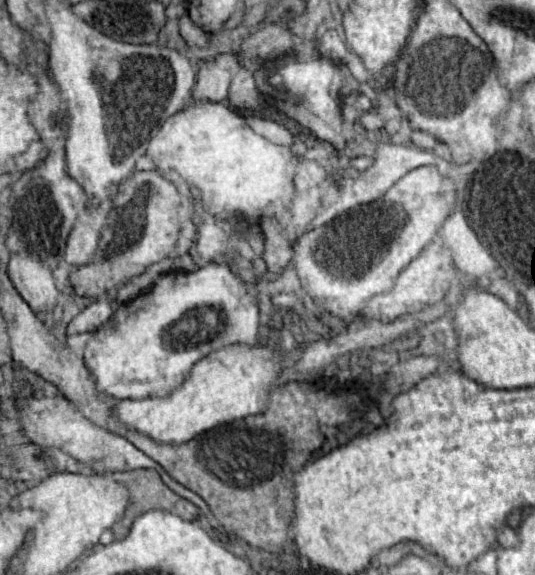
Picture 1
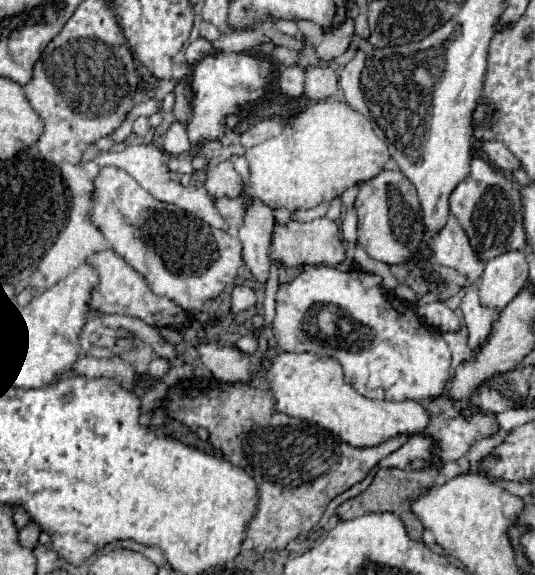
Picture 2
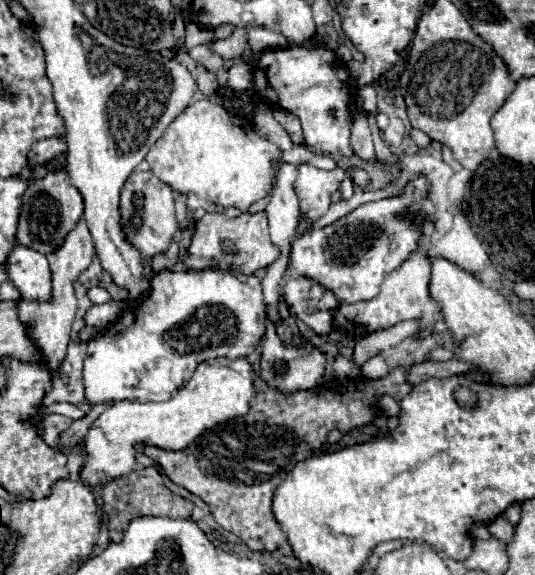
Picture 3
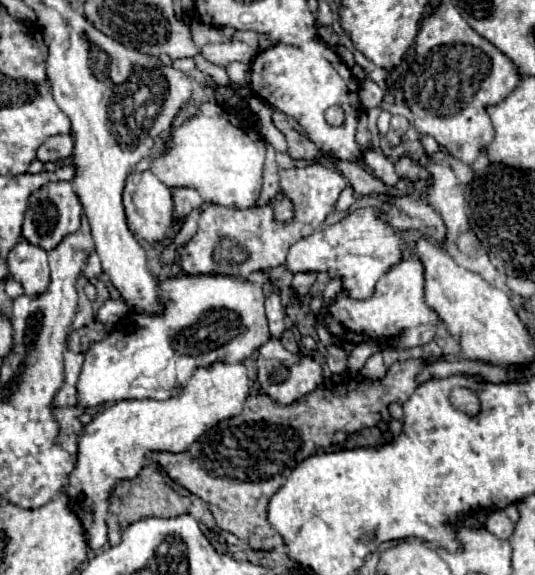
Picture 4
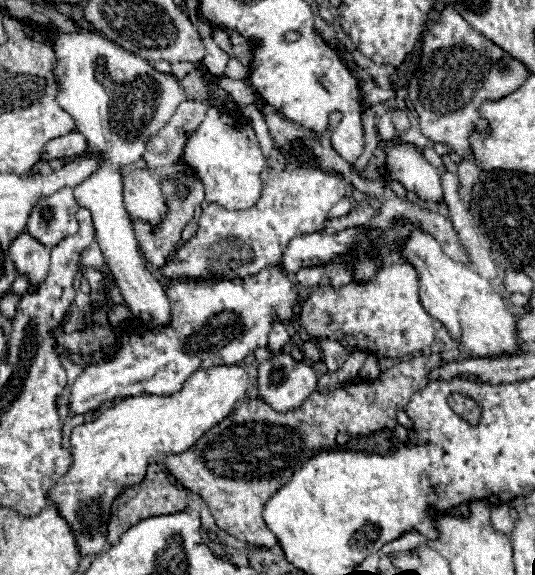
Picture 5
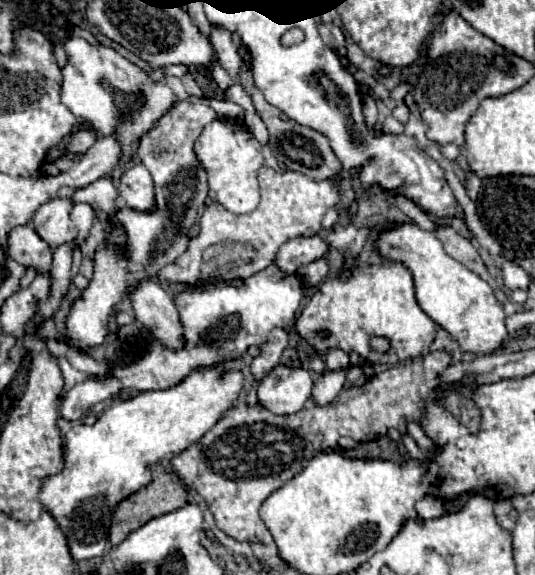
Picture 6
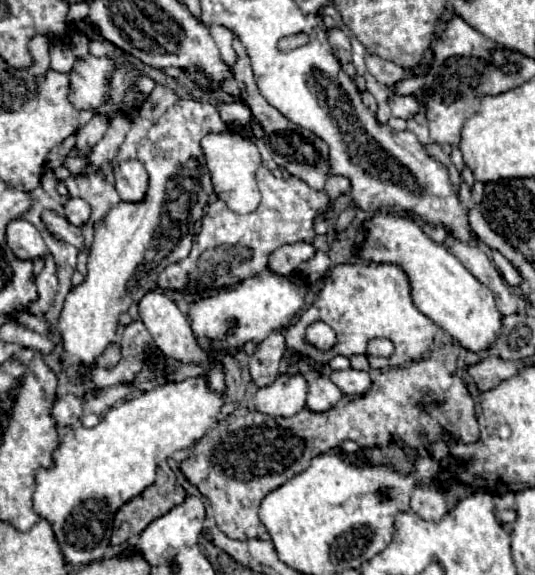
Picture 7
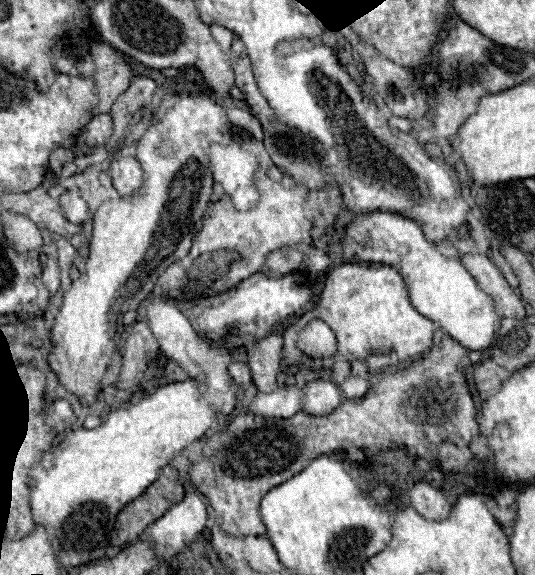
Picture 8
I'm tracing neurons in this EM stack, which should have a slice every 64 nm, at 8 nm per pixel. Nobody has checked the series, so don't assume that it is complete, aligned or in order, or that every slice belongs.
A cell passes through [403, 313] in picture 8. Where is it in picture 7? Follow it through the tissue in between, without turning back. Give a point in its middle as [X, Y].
[361, 303]

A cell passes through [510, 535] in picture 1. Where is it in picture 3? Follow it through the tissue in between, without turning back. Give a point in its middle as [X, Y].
[499, 529]

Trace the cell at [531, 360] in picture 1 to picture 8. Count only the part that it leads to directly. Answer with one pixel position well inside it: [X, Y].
[439, 287]

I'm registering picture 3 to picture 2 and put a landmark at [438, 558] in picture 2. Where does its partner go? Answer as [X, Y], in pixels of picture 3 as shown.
[96, 558]

